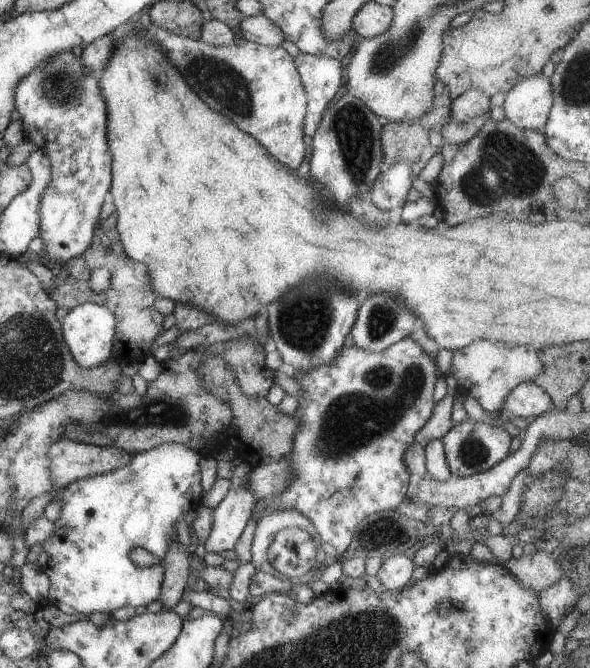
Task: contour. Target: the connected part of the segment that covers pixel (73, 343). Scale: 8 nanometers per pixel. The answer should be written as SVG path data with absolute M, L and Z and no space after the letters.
M84 303L70 310L62 320L61 330L74 361L81 368L97 368L116 356L116 318L108 308L96 303Z

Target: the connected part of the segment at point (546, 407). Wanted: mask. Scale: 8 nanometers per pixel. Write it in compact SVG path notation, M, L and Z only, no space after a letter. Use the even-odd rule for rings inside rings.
M533 382L518 384L508 396L502 406L502 411L510 412L531 421L546 412L555 409L550 396Z

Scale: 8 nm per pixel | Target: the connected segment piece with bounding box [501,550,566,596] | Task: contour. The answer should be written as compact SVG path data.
M537 550L501 566L518 584L532 590L538 596L566 575L552 554Z

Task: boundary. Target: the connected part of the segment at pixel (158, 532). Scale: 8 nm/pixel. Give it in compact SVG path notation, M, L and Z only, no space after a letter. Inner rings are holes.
M162 444L157 448L142 453L132 453L132 460L112 472L84 476L70 482L60 493L60 518L54 522L54 534L42 544L49 553L45 574L51 583L49 601L64 614L109 613L123 607L133 607L138 611L158 601L162 593L165 576L163 566L169 545L179 542L183 531L180 524L183 517L196 511L201 505L203 491L201 488L201 456L192 448L182 444ZM143 548L152 554L158 562L152 566L138 568L130 558L132 549Z

